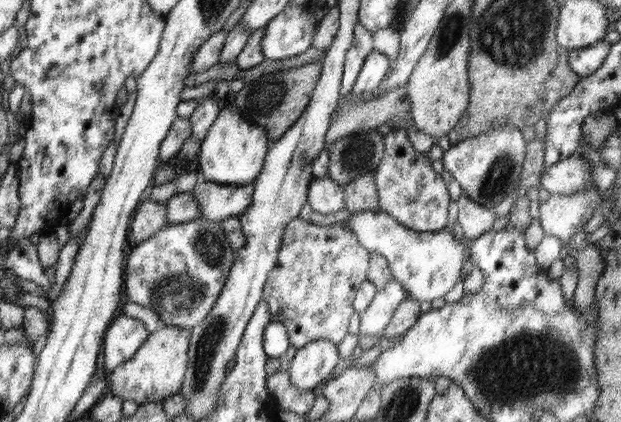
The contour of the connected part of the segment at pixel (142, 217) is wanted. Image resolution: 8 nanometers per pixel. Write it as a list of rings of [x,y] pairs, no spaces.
[[[145,197],[137,206],[134,220],[129,225],[129,234],[133,244],[144,242],[154,236],[161,228],[169,224],[167,206]]]

